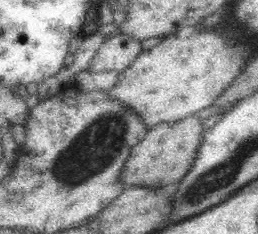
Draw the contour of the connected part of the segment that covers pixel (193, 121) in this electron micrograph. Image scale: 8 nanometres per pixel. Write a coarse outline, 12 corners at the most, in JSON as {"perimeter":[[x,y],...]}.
{"perimeter":[[194,115],[152,126],[120,174],[163,188],[189,172],[205,132]]}

